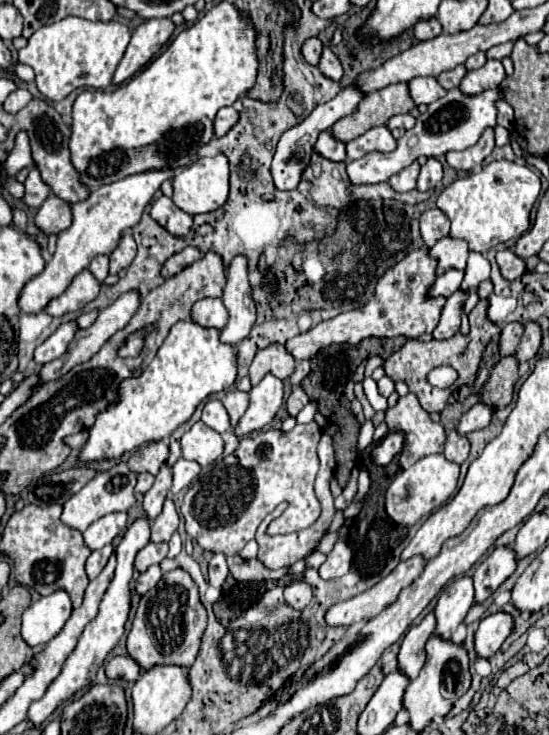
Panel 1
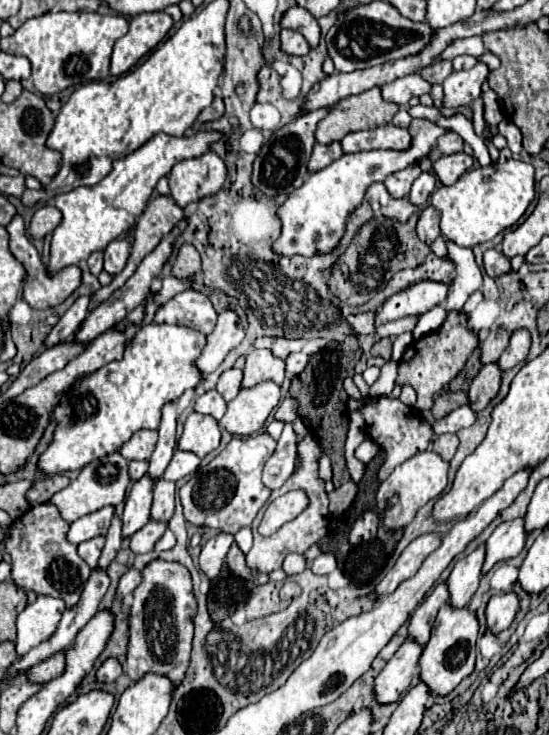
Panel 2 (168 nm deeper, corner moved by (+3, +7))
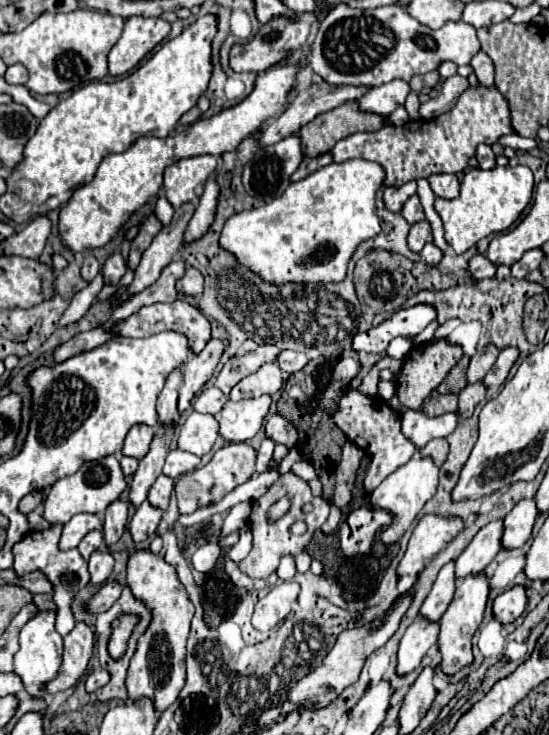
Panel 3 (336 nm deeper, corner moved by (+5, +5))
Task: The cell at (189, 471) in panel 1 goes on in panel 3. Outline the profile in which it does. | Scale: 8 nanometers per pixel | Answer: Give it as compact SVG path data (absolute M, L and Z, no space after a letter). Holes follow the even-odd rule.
M172 449L168 453L168 457L166 457L166 465L164 465L162 473L172 477L172 479L178 479L184 473L194 471L198 465L200 465L200 457L198 455L192 455L192 453L182 451L182 449Z

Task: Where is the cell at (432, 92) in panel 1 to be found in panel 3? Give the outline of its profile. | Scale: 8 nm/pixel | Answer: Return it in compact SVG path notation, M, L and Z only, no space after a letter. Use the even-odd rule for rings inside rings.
M396 79L394 83L386 83L382 87L372 87L368 89L360 99L358 99L358 109L366 113L376 113L384 119L390 117L390 113L404 105L406 95L410 93L410 85L402 83Z

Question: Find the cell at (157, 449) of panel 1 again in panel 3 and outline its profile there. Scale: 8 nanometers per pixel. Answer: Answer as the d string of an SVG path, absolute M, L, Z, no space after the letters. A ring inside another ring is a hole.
M134 425L126 439L124 439L124 449L122 453L134 459L142 459L146 455L146 451L150 449L150 439L154 437L154 427L148 425Z

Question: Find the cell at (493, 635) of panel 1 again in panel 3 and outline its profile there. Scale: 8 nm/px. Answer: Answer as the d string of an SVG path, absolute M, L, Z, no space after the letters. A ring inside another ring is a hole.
M514 585L512 589L500 593L494 599L494 617L500 623L512 623L512 621L516 621L524 613L526 603L528 603L526 587Z

